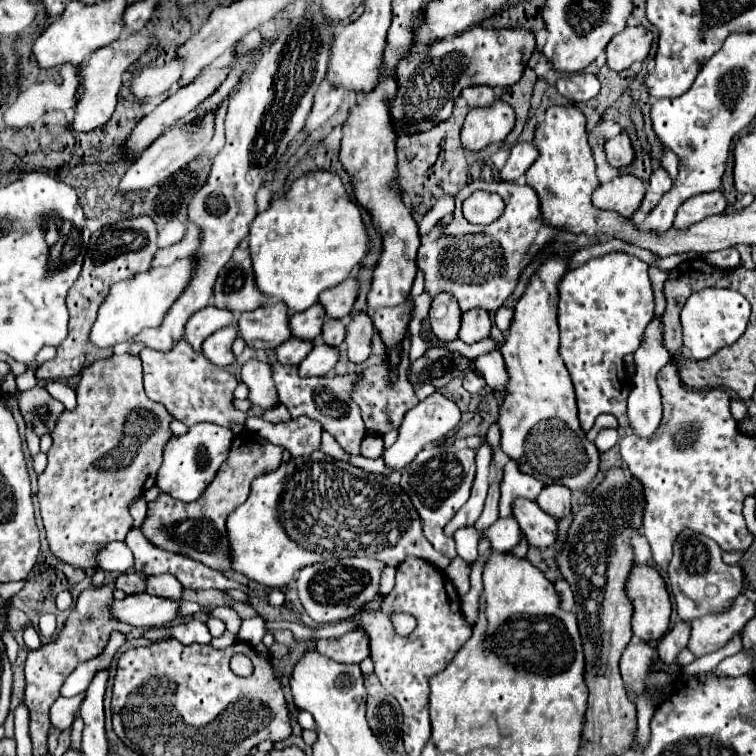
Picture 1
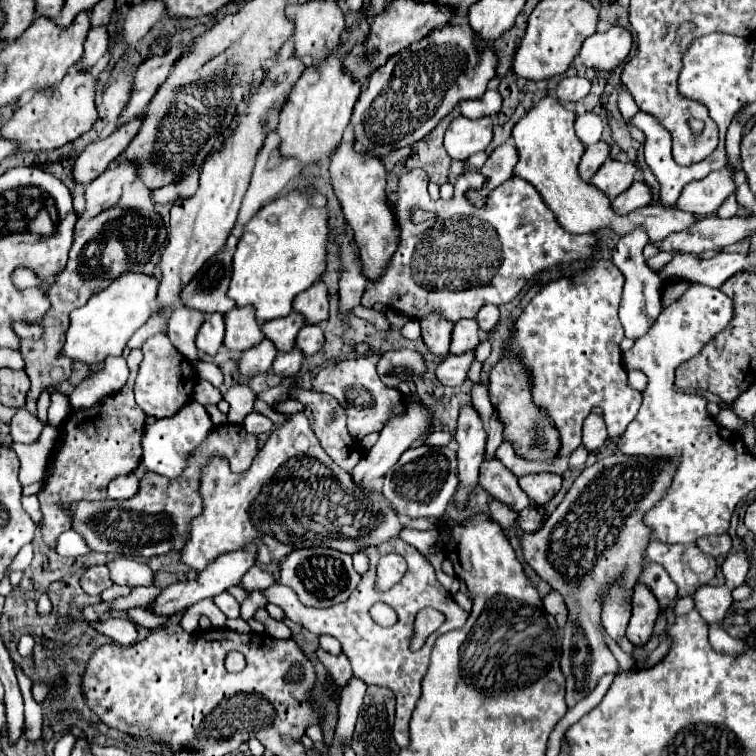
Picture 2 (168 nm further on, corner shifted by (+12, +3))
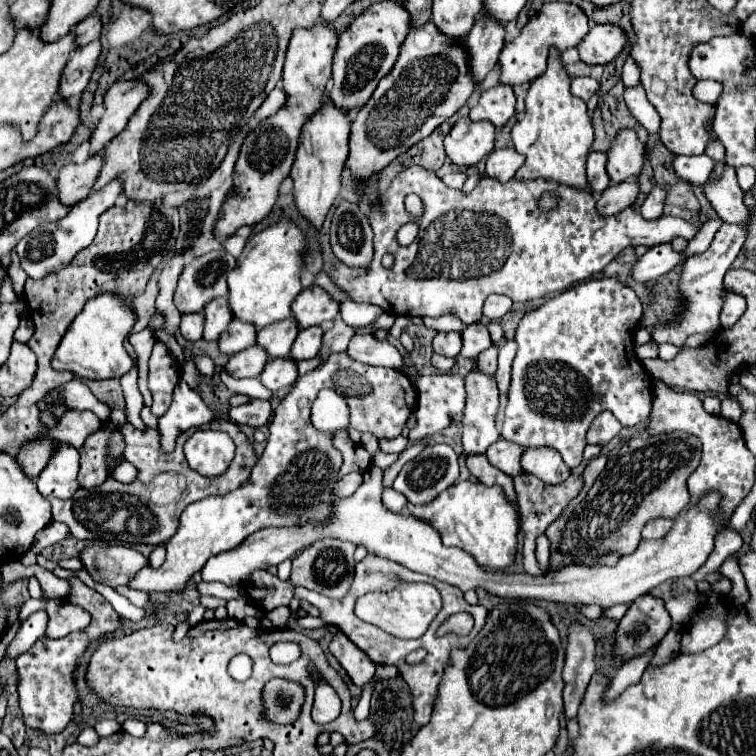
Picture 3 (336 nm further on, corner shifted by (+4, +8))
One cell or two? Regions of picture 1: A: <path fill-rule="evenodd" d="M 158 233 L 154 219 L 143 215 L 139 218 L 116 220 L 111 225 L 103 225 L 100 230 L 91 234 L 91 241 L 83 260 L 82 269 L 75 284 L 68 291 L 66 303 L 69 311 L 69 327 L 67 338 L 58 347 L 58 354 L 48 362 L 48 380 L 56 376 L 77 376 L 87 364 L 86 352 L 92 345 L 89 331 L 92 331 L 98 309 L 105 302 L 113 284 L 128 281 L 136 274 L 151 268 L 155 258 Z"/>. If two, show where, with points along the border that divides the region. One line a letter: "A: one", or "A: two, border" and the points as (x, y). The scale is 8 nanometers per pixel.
A: one

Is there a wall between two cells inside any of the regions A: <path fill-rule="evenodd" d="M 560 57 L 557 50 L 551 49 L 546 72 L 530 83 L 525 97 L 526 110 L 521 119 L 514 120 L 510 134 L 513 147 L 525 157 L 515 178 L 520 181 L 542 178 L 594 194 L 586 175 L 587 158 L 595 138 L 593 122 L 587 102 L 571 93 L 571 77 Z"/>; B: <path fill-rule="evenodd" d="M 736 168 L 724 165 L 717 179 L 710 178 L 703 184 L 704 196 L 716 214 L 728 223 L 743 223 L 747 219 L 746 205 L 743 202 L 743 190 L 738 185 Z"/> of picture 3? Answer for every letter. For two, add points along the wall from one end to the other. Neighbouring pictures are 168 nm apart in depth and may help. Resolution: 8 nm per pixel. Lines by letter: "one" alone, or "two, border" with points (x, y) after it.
A: one
B: one

